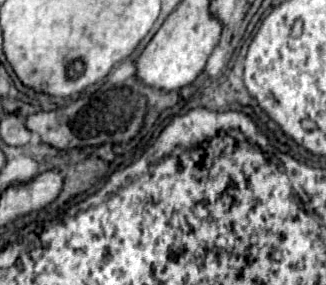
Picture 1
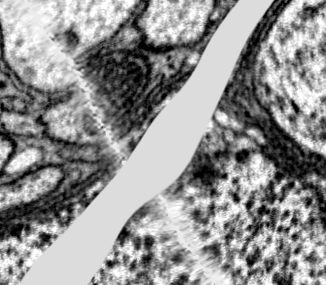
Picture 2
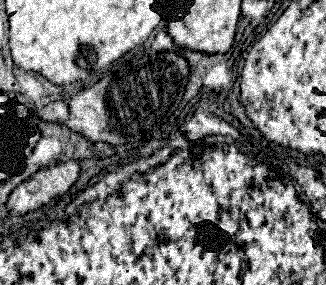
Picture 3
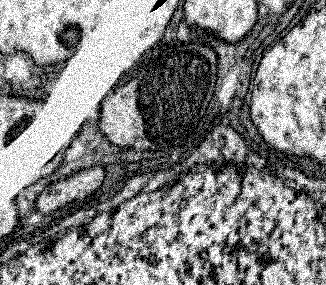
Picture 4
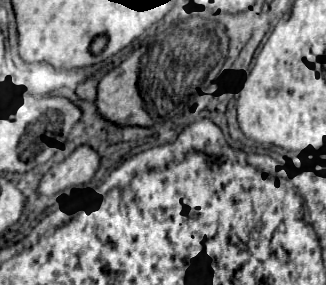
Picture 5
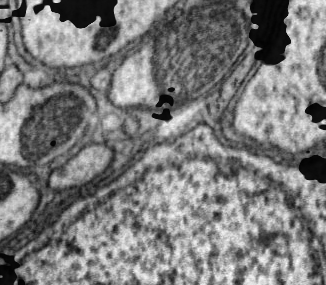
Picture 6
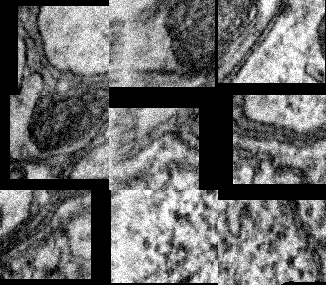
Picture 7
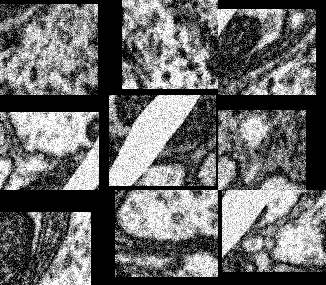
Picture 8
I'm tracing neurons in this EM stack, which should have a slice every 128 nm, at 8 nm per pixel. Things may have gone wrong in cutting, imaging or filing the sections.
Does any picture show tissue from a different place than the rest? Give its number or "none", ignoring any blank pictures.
none

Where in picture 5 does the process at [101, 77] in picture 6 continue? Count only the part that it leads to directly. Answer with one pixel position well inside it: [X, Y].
[88, 90]

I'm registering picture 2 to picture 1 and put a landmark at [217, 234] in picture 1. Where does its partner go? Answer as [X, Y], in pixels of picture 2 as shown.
[235, 243]

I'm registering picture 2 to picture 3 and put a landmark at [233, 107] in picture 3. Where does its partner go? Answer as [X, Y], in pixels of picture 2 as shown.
[249, 114]

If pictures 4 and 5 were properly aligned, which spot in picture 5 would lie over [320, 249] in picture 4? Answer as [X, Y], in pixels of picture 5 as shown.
[309, 241]

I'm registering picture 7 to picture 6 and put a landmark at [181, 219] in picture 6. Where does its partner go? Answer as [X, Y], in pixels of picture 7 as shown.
[185, 206]

